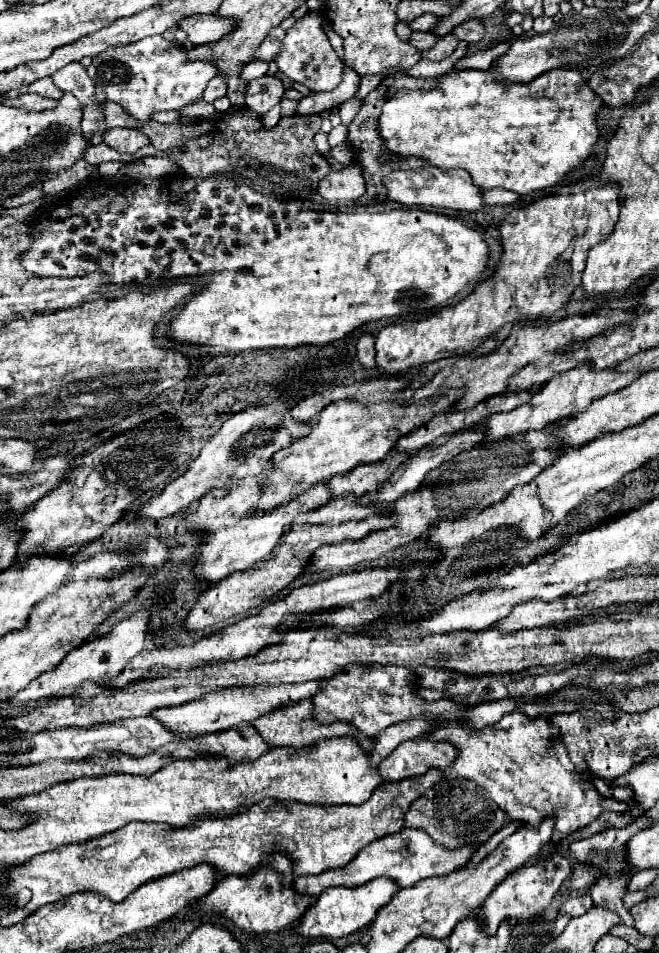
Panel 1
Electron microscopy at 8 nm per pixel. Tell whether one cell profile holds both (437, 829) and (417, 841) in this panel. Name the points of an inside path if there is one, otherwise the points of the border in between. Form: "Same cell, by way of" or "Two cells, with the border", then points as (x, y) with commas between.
Two cells, with the border (405, 827), (421, 829), (426, 832), (426, 835), (430, 836), (430, 839), (434, 840), (434, 843), (451, 850), (472, 846), (476, 843), (480, 844)

